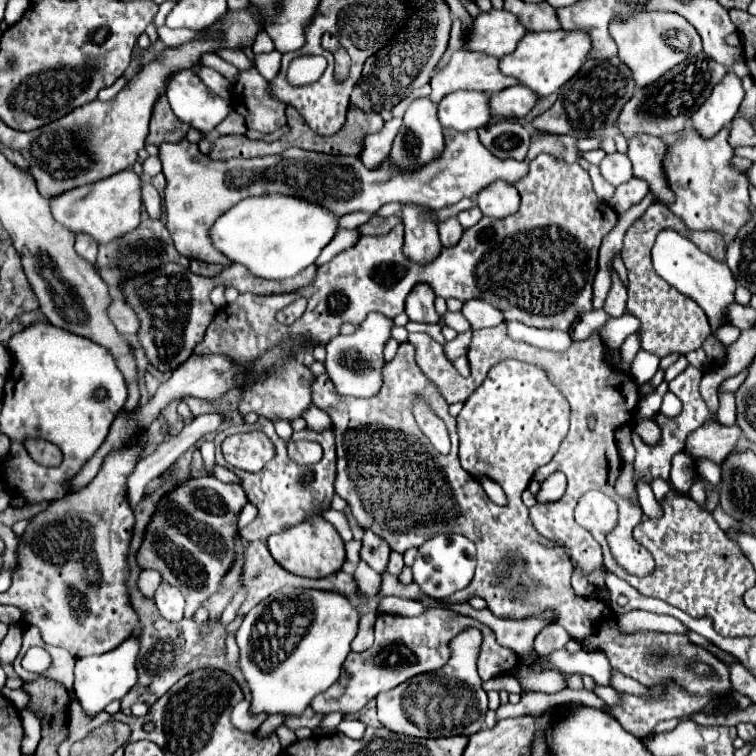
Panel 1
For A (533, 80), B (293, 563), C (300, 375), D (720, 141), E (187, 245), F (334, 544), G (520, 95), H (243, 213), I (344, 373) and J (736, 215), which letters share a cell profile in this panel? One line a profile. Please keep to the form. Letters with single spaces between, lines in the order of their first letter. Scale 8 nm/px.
A
B F
C
D J
E
G
H
I

